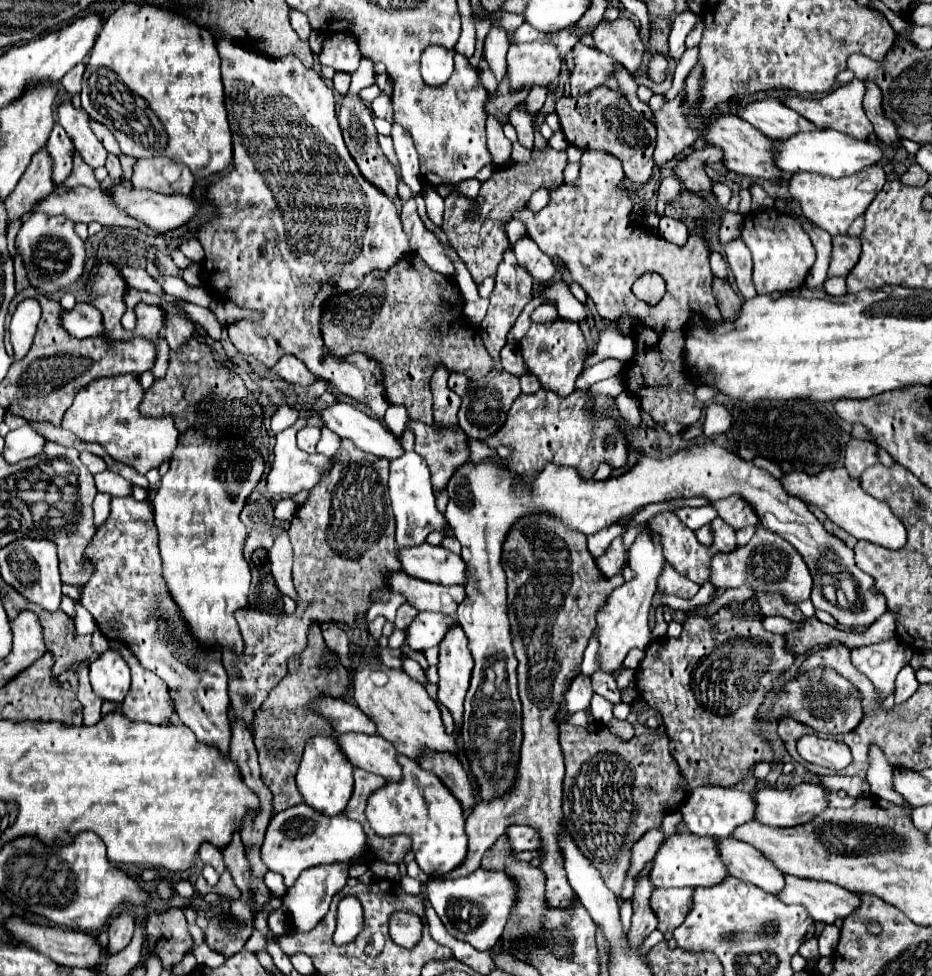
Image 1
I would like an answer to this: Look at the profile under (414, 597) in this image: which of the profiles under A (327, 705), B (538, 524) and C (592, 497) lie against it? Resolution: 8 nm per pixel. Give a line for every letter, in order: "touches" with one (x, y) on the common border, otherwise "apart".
A: apart
B: apart
C: touches (462, 601)

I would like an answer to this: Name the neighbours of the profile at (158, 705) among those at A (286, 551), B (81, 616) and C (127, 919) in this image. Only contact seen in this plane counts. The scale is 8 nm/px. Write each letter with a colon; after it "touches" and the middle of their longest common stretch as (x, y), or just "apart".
A: apart
B: apart
C: apart

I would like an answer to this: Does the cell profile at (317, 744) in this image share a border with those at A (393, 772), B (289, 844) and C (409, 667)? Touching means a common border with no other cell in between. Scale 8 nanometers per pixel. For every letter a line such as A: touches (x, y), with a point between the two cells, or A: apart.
A: touches (343, 753)
B: touches (321, 810)
C: apart

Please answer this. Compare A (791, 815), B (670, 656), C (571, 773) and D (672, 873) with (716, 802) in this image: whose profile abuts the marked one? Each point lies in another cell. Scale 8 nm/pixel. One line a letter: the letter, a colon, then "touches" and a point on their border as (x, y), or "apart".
A: touches (754, 805)
B: touches (713, 785)
C: touches (684, 800)
D: touches (701, 835)

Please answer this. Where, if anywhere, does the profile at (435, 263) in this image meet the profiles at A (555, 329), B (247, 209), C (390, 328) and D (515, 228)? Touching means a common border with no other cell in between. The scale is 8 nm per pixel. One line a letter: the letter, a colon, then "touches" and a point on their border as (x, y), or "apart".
A: apart
B: touches (404, 232)
C: touches (429, 266)
D: apart

